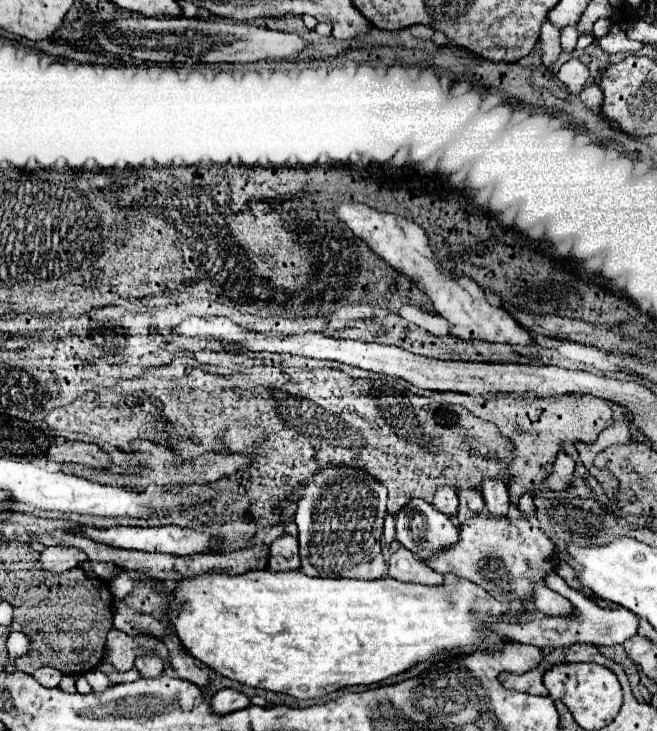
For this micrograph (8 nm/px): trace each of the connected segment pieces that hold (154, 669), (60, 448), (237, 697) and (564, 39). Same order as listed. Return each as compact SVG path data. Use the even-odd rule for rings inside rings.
M145 654L145 656L137 658L135 668L139 670L141 676L161 676L163 662L155 654Z
M85 442L53 444L47 452L47 460L73 462L73 464L83 464L83 466L103 468L103 470L113 468L113 462L103 448L99 448L97 444L85 444Z
M221 688L213 698L211 698L211 704L213 704L213 710L217 714L229 714L233 710L241 710L241 708L247 708L251 704L251 700L239 692L239 690L233 690L233 688Z
M567 26L563 32L561 32L561 48L563 52L573 52L575 50L575 44L577 44L577 28L575 26Z

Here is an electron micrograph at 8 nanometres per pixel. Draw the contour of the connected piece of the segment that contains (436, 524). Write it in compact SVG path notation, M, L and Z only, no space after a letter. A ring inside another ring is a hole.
M411 500L405 508L401 508L397 518L395 518L395 526L397 526L397 540L409 552L413 552L413 556L419 562L427 562L437 552L441 552L443 548L451 548L451 544L455 544L455 540L459 540L459 528L453 526L451 518L443 516L441 512L437 512L425 500Z

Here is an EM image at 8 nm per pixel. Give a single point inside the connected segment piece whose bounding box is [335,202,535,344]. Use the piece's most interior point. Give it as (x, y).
(403, 244)

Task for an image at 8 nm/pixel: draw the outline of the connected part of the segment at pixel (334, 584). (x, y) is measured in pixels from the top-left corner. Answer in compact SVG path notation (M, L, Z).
M253 570L253 572L245 572L239 576L231 576L231 574L223 574L223 572L205 572L205 574L197 574L197 576L189 576L177 582L177 586L171 592L171 600L169 600L169 608L167 608L167 616L169 622L175 628L175 634L179 636L183 648L197 658L199 662L207 664L211 670L219 672L225 678L237 680L241 684L253 686L253 688L263 688L263 690L273 690L273 692L283 692L295 698L315 698L319 688L329 688L325 692L333 692L345 686L357 686L357 684L375 684L381 682L389 676L401 674L407 668L415 666L417 662L427 660L431 654L439 652L439 650L453 650L453 648L461 648L461 646L479 646L481 640L481 620L483 616L491 616L491 618L499 618L503 620L505 614L509 610L521 610L525 614L533 614L533 610L525 610L525 606L519 600L511 600L511 602L499 602L493 596L489 596L483 588L479 588L473 582L467 580L459 580L457 576L445 576L447 584L445 586L423 586L423 584L409 584L409 582L399 582L393 578L383 578L383 580L349 580L349 578L311 578L303 572L271 572L271 570Z

